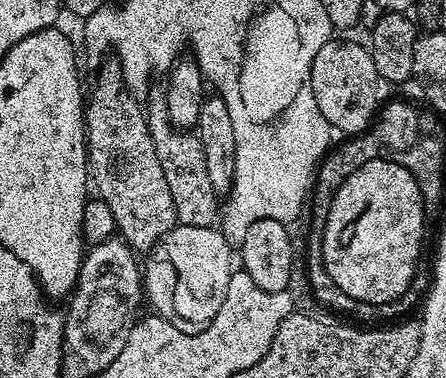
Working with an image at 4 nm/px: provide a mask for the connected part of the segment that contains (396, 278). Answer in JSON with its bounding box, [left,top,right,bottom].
[321,159,425,307]

